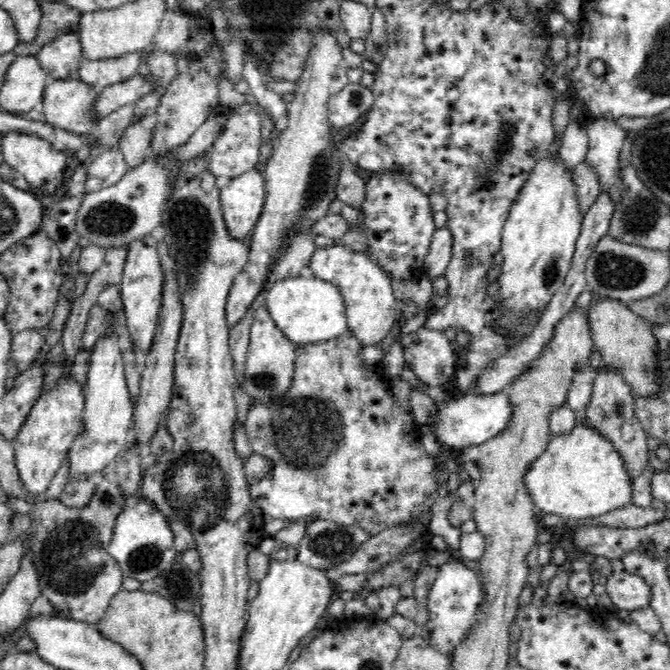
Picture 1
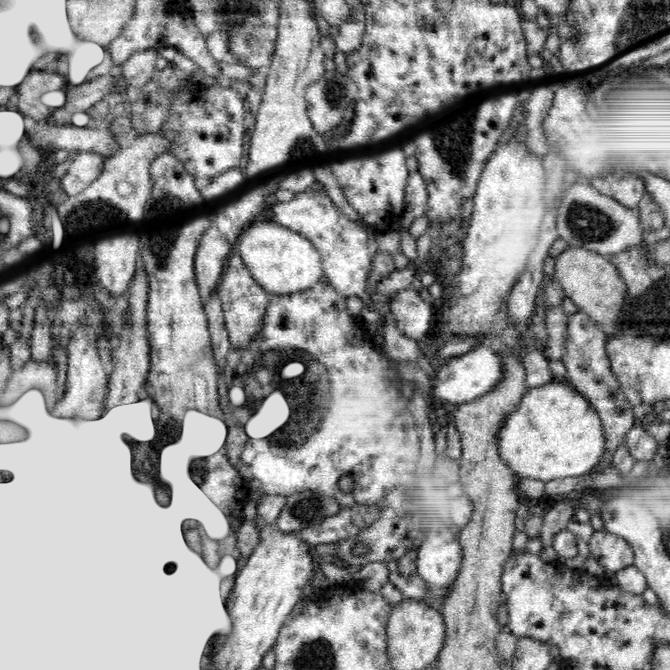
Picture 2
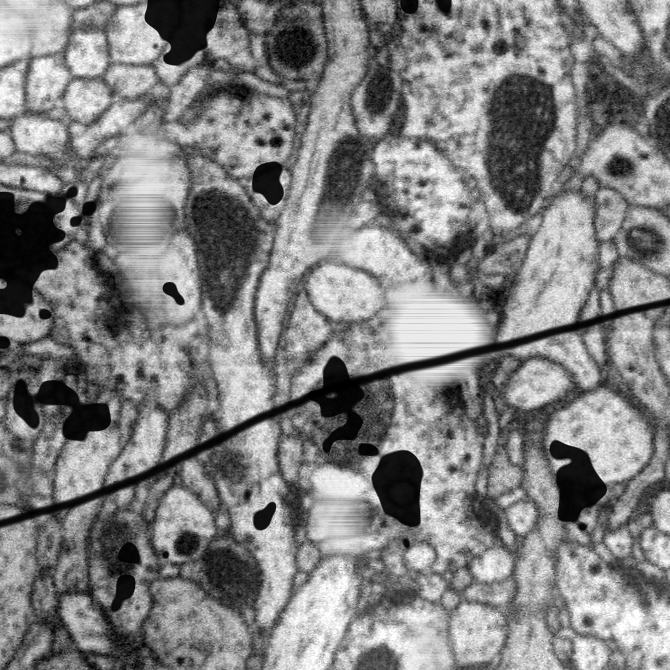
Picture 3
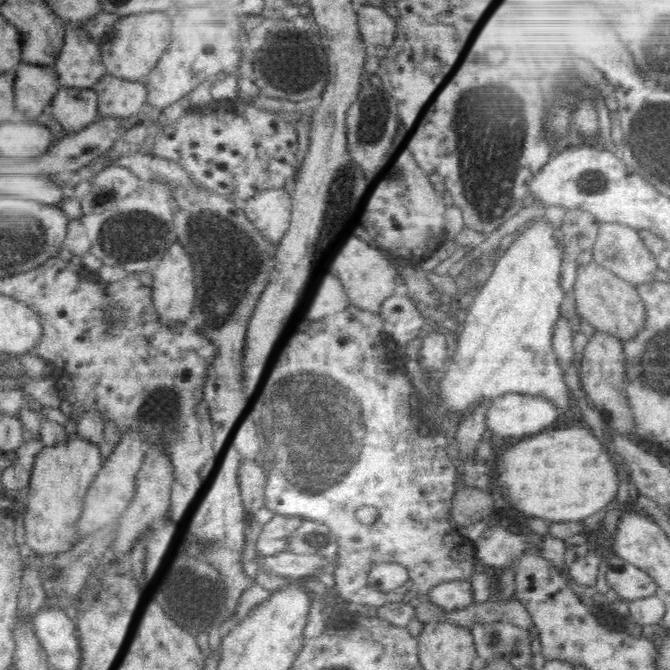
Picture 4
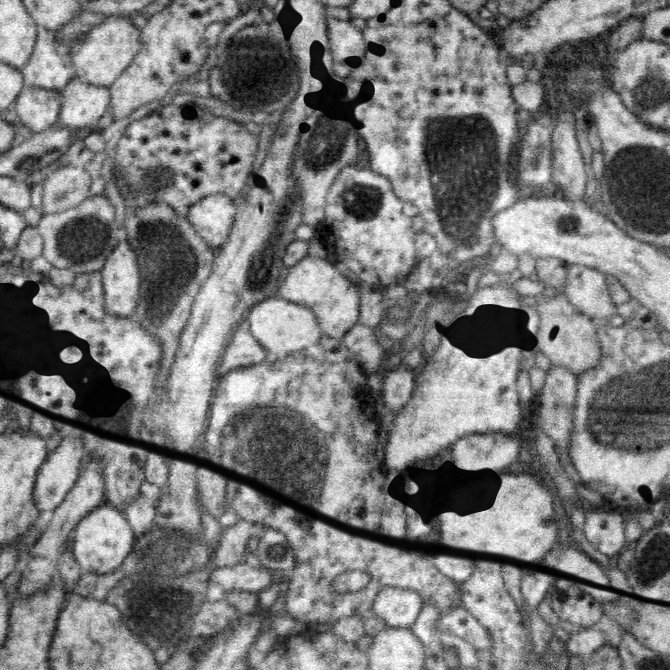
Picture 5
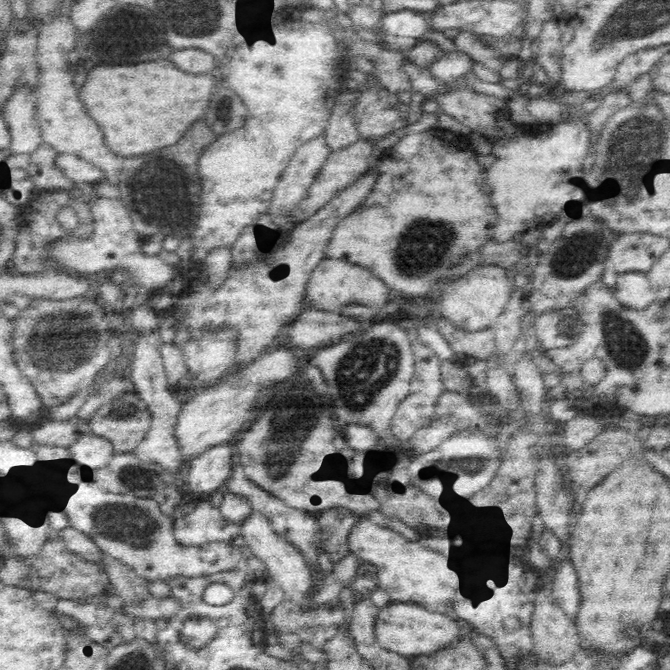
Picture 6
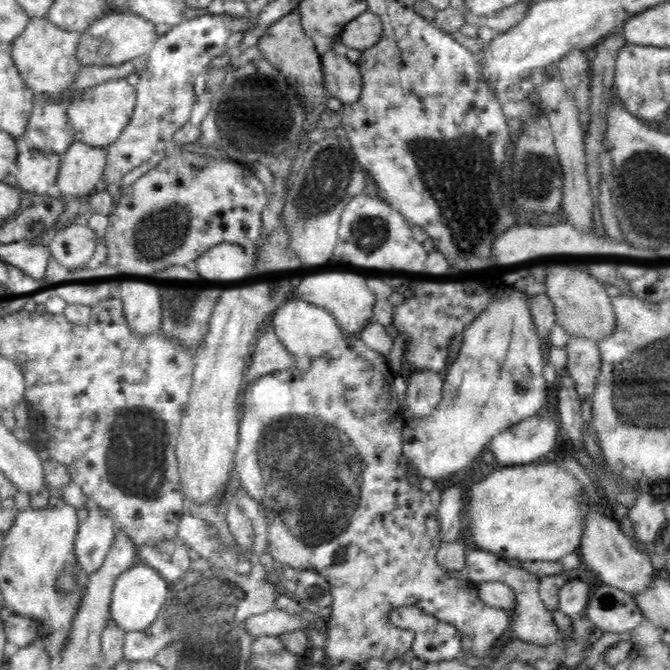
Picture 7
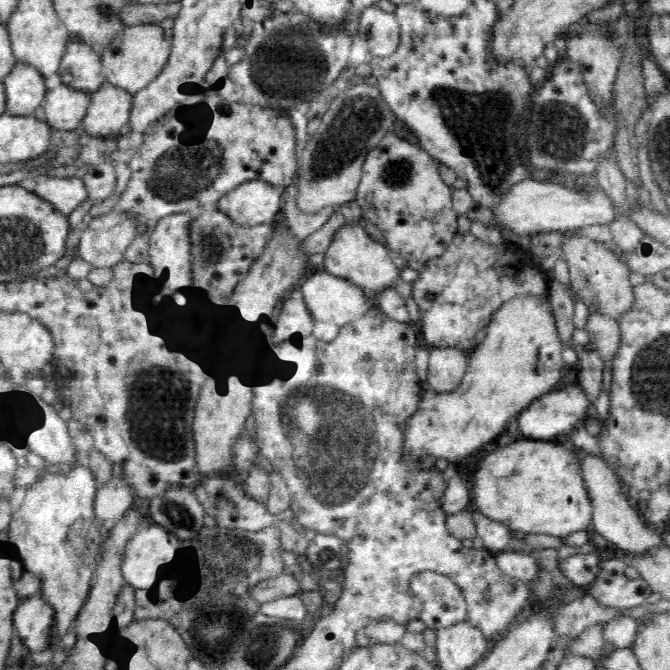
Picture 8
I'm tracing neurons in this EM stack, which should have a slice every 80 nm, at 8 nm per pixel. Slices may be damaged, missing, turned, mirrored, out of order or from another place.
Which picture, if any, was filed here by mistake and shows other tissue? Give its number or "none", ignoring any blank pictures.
6

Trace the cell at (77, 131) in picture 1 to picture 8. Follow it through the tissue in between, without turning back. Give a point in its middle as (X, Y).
(66, 107)

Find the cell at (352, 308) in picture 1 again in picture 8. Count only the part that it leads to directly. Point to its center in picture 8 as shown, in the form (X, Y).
(354, 256)

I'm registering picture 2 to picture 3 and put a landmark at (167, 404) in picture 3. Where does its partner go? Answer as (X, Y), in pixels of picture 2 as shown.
(103, 366)

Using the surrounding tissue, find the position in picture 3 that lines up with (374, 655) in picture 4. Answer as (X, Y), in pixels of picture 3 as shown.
(411, 636)

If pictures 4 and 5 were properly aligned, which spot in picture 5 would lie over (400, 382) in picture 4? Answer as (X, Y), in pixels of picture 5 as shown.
(364, 415)

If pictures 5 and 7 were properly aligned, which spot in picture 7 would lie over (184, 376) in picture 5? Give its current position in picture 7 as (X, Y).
(211, 393)

